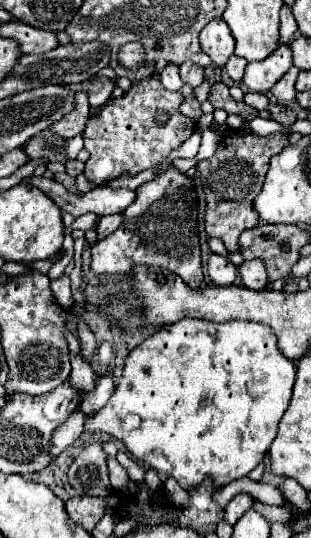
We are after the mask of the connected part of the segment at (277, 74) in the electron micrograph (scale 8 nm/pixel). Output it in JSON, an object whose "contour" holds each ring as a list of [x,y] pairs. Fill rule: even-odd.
{"contour":[[[282,45],[270,57],[266,57],[262,61],[248,63],[242,81],[246,83],[246,87],[250,91],[268,93],[280,81],[280,77],[284,77],[284,73],[288,73],[290,67],[292,67],[290,47]]]}

